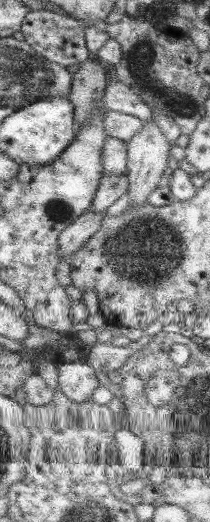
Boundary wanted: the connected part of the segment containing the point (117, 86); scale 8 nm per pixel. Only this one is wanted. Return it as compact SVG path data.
M113 80L105 89L104 106L108 110L118 111L139 117L143 122L155 120L153 109L128 85Z

